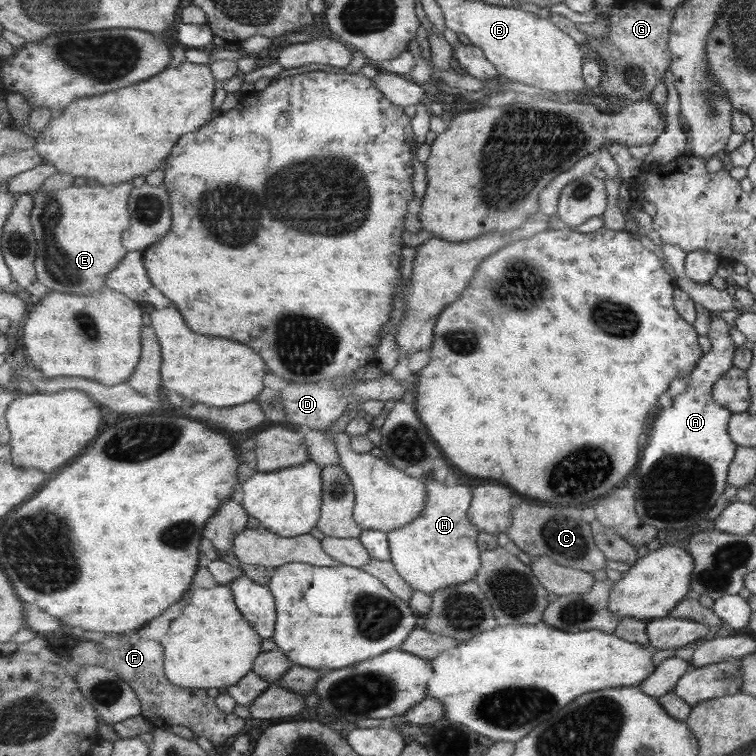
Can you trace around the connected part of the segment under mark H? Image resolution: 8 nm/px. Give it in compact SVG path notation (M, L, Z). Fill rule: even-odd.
M423 480L427 487L426 507L419 519L388 534L397 572L415 591L433 593L474 580L482 568L482 550L478 546L479 529L470 518L474 499L469 486L445 486L437 480Z

